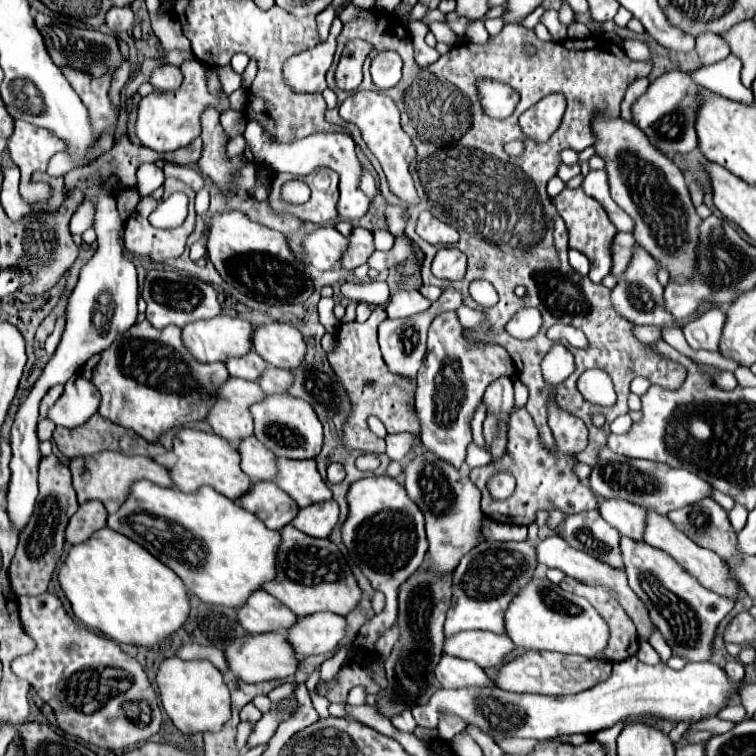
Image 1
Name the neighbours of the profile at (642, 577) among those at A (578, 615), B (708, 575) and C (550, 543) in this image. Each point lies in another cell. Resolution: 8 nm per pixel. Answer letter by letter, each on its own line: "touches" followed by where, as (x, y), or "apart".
A: apart
B: touches (687, 571)
C: touches (639, 598)

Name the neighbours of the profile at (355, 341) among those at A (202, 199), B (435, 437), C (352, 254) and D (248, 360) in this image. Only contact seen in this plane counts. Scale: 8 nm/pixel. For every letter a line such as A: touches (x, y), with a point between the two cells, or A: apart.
A: apart
B: touches (418, 419)
C: apart
D: apart

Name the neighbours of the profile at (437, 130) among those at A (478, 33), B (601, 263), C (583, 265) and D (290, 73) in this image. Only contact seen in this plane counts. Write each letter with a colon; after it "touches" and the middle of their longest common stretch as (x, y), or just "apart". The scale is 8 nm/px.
A: touches (481, 44)
B: touches (555, 209)
C: touches (572, 266)
D: touches (333, 56)

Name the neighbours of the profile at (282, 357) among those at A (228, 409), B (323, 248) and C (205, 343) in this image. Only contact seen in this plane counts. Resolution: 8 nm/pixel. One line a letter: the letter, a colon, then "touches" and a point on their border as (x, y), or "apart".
A: apart
B: apart
C: touches (251, 337)

